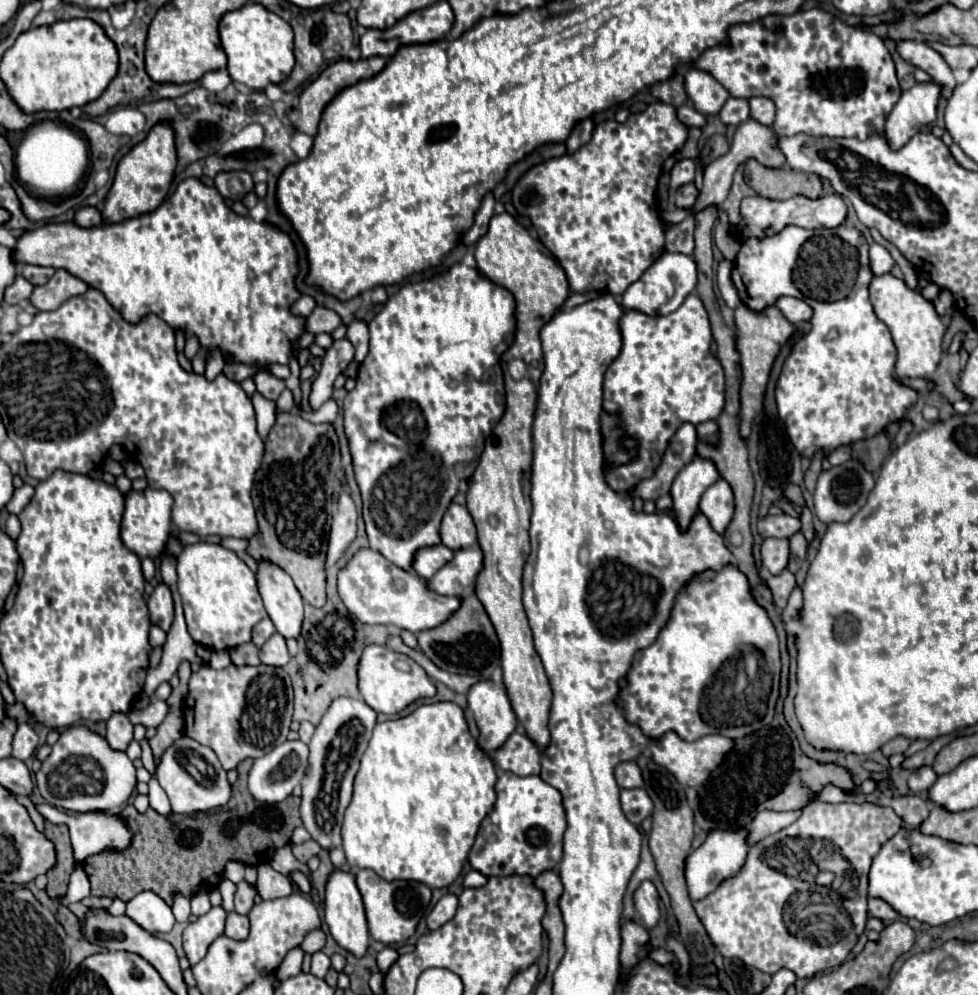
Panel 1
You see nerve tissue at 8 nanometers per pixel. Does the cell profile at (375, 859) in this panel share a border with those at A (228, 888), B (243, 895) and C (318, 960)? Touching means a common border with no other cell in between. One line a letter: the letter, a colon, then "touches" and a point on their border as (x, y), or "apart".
A: apart
B: apart
C: apart

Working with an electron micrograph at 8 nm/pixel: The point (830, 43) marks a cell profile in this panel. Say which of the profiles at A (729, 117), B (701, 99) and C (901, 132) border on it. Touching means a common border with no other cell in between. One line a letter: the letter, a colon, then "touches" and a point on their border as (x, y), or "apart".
A: touches (738, 97)
B: touches (712, 77)
C: touches (891, 109)

